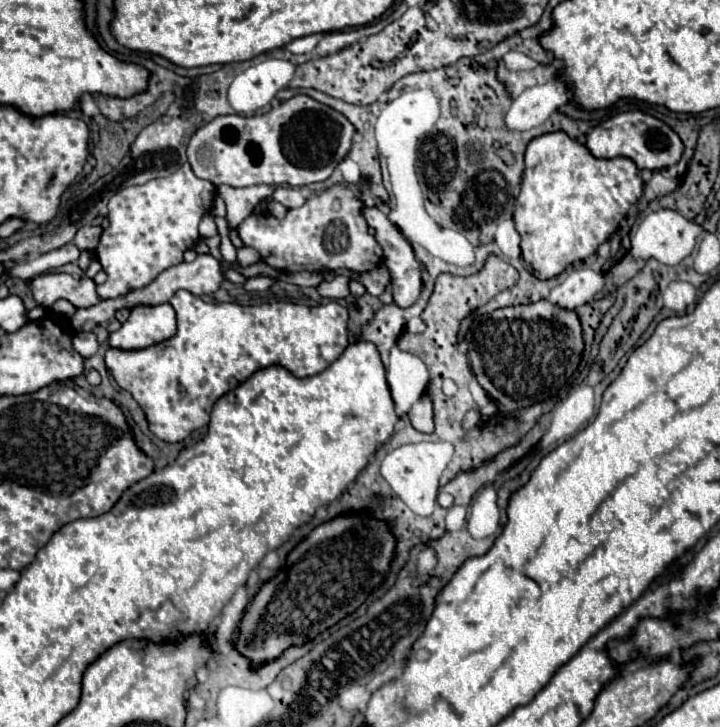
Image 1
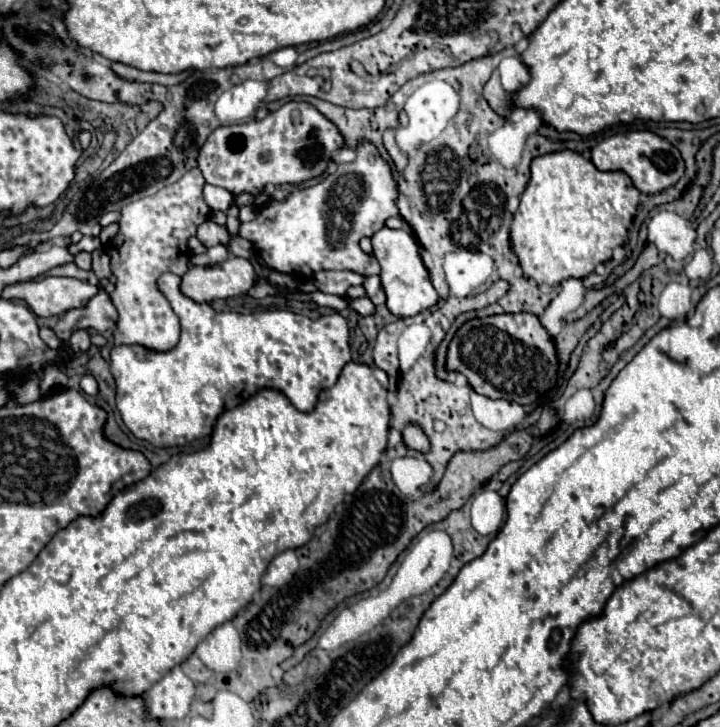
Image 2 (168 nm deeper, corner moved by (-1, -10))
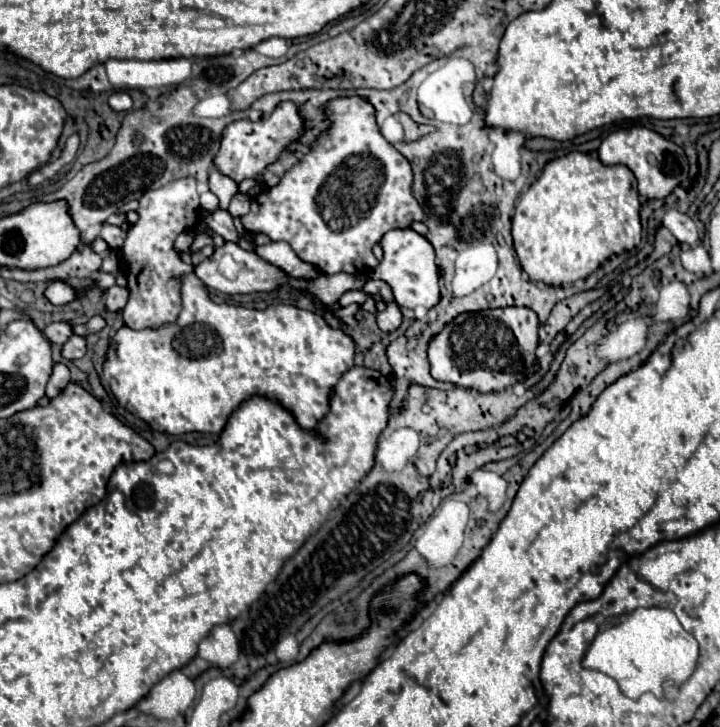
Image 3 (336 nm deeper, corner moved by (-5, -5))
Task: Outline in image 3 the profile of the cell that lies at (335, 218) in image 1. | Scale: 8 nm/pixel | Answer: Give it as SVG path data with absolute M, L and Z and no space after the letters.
M333 98L325 104L325 116L331 122L329 130L325 130L315 144L309 146L309 152L281 176L277 186L263 190L251 200L251 210L241 222L247 232L263 232L273 242L287 242L303 262L313 264L325 274L367 274L379 264L373 246L381 242L385 232L397 228L405 230L411 222L423 220L423 210L411 192L411 164L381 136L375 124L375 108L365 98Z

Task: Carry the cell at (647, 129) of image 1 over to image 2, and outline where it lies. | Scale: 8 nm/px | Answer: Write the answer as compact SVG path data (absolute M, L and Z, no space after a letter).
M629 131L603 139L591 149L591 161L599 171L625 171L641 193L661 193L675 185L685 171L681 153L665 139L651 131Z

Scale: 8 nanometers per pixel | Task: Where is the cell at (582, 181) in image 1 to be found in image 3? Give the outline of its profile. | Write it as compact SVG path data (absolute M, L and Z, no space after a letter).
M583 152L551 160L543 174L519 196L513 216L513 246L521 268L535 283L561 288L574 285L595 272L611 254L633 250L641 242L637 180L627 166L605 166Z

